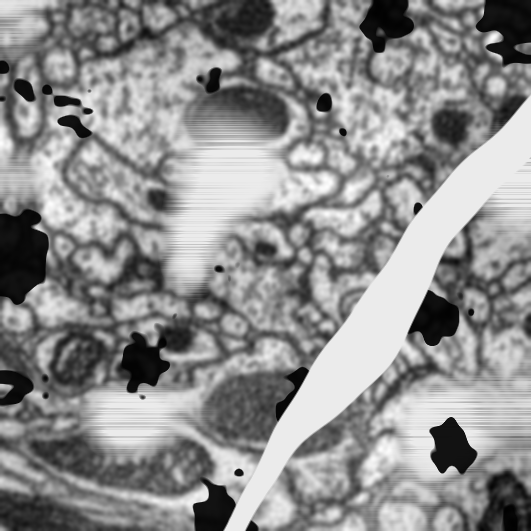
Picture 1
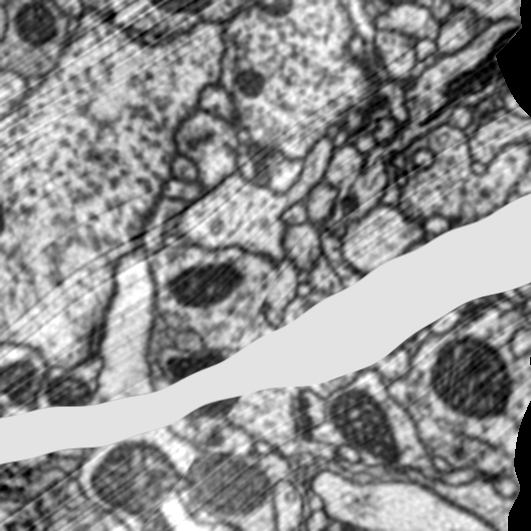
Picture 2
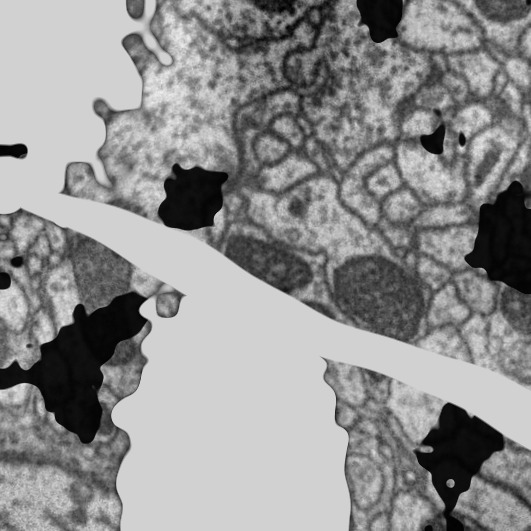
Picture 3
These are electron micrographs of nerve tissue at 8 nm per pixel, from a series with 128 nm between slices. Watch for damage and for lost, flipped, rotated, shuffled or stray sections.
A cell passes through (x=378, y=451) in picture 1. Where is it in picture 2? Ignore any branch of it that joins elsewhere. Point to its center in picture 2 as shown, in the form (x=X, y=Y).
(x=409, y=510)

